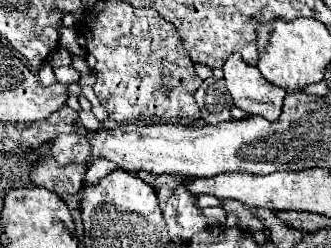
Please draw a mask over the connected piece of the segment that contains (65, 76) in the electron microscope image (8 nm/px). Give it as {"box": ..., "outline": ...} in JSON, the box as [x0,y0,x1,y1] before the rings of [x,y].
{"box":[54,65,80,85],"outline":[[[70,65],[70,67],[58,67],[58,69],[54,69],[54,75],[56,75],[56,79],[58,79],[60,83],[64,83],[64,85],[68,85],[68,83],[78,83],[78,79],[80,79],[78,71],[74,71],[72,65]]]}

